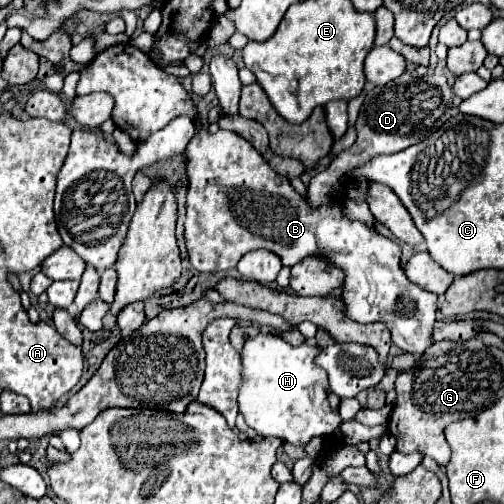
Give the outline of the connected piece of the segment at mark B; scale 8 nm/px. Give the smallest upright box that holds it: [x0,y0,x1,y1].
[183,124,437,354]

